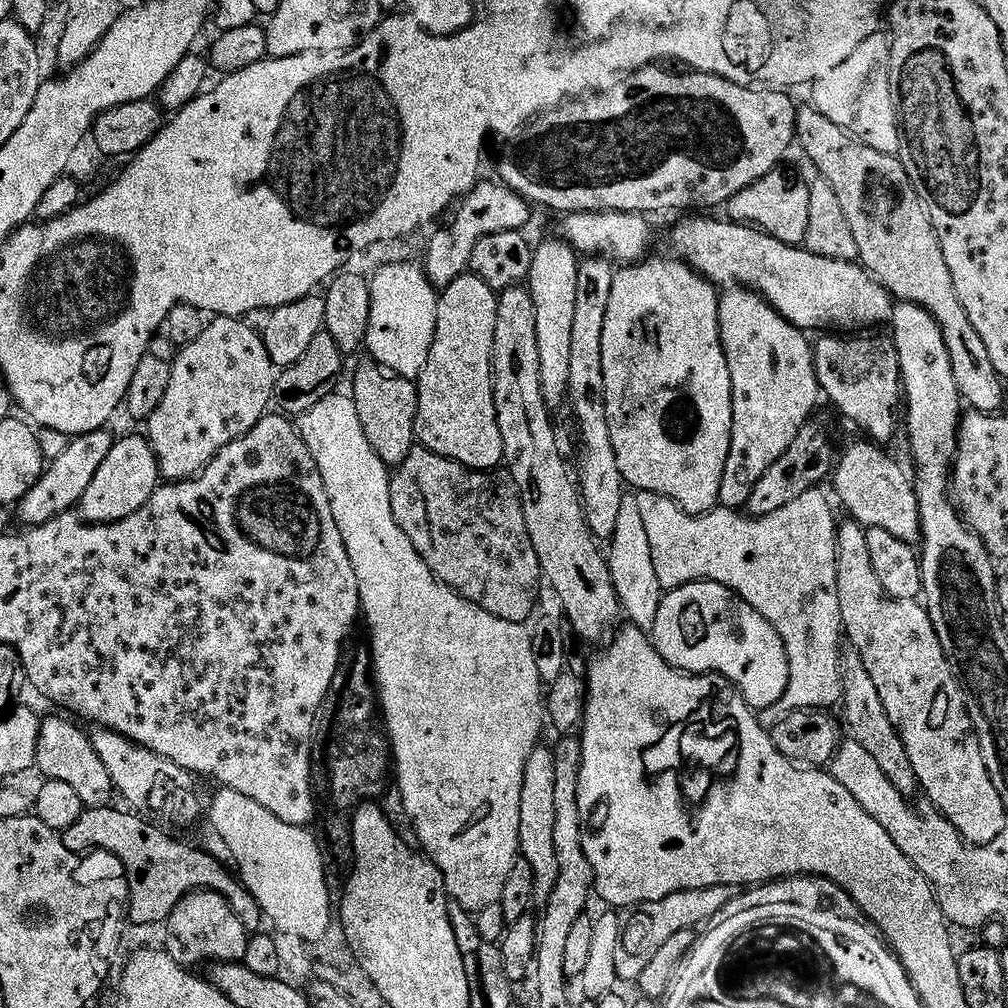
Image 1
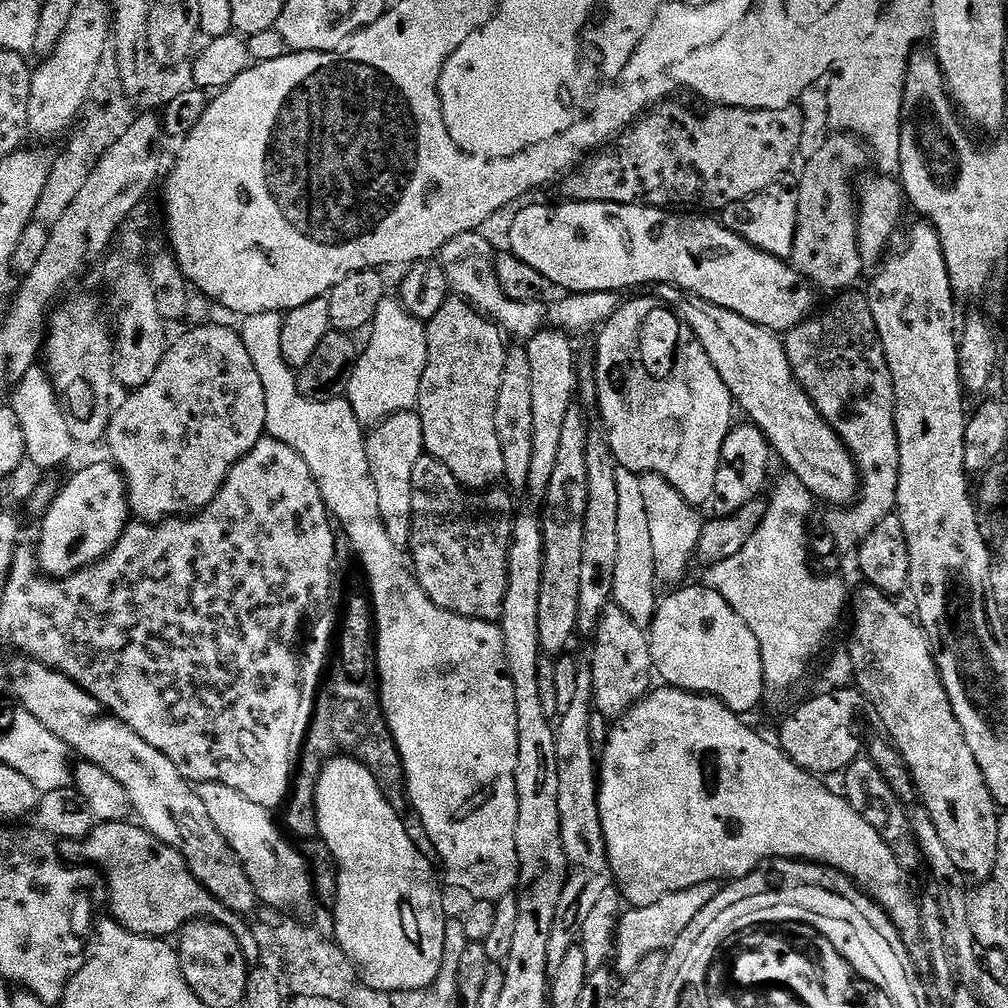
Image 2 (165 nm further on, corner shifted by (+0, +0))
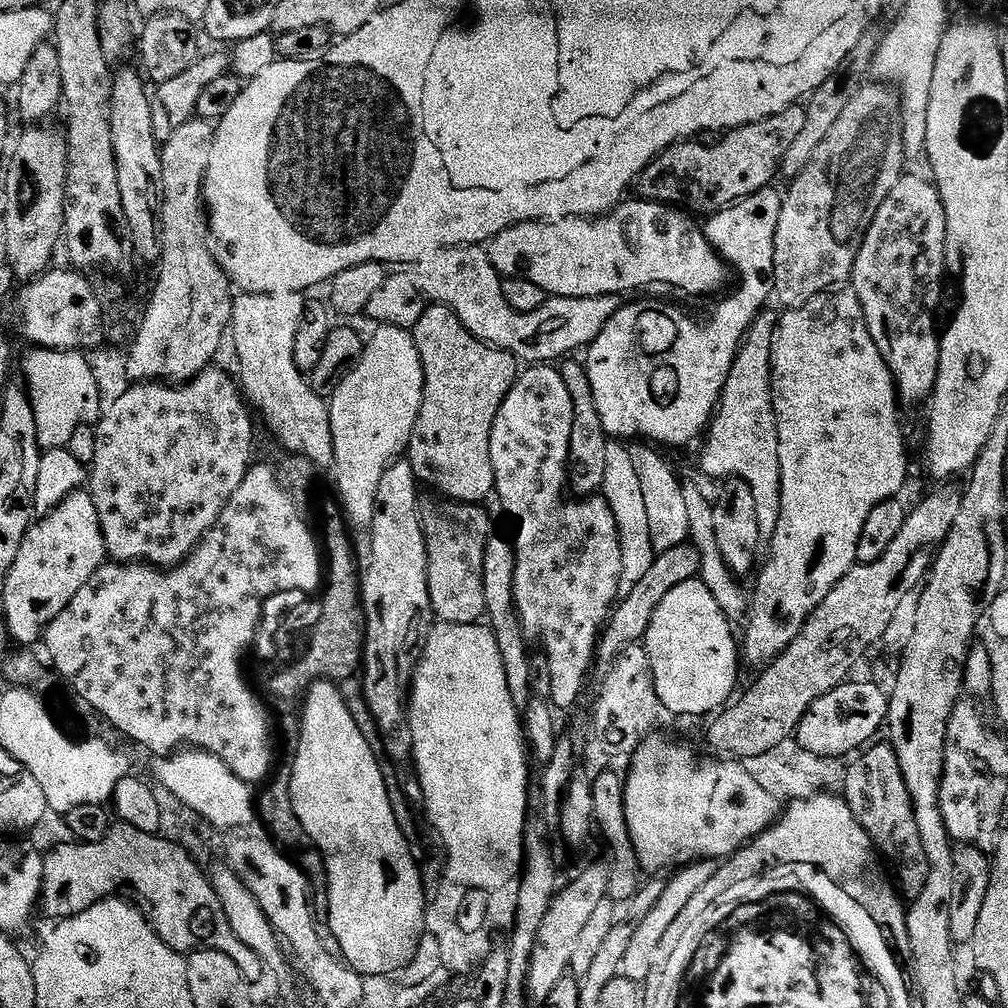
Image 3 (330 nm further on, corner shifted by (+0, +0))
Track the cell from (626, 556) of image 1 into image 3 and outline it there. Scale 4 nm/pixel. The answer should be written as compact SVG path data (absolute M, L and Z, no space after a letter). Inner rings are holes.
M609 442L606 446L606 478L602 489L604 500L618 522L618 538L622 546L622 578L620 587L631 590L646 578L650 566L656 561L657 553L650 542L650 522L646 519L646 498L634 471L634 458L631 447L620 442Z

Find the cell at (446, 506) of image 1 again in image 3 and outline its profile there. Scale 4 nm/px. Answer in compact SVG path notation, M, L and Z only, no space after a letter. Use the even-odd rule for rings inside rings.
M447 498L425 499L420 505L420 521L426 538L428 585L432 614L446 624L479 624L485 619L486 590L484 566L488 541L493 538L492 520L487 507L461 504Z

